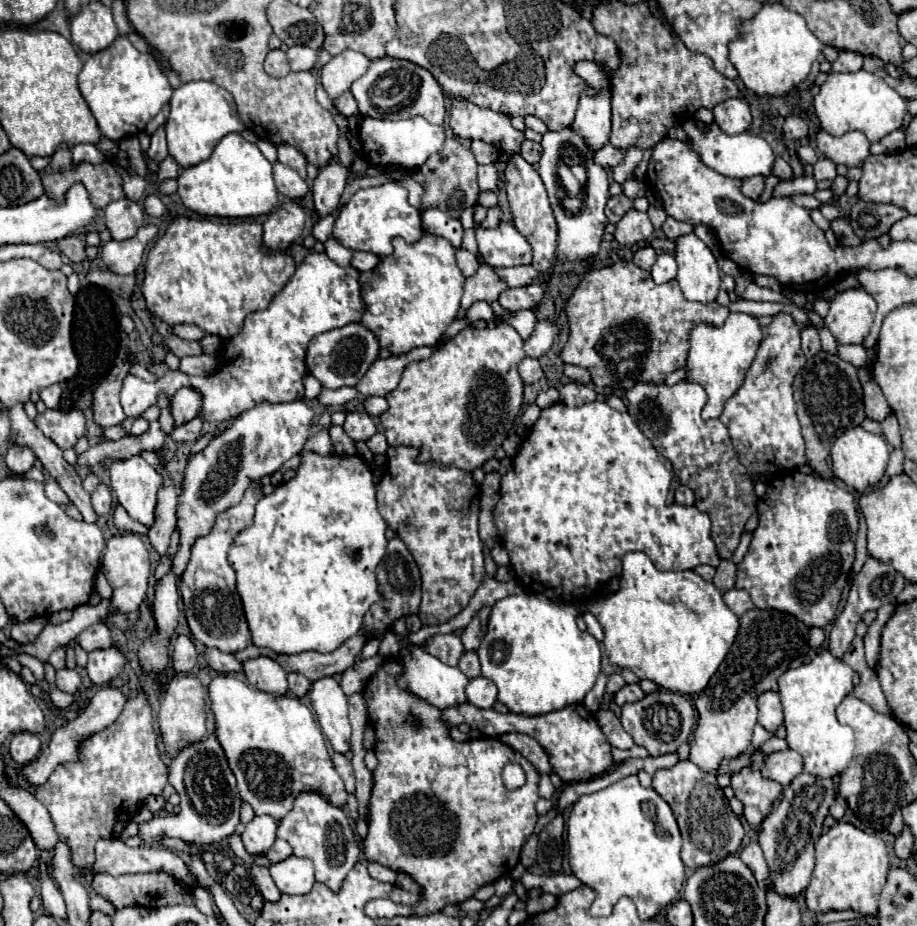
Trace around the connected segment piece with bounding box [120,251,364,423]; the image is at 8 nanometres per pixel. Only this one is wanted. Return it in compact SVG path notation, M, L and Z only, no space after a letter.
M310 251L304 261L296 267L292 279L288 281L288 285L274 295L274 299L270 301L270 305L264 311L254 311L252 315L246 317L244 321L244 329L230 339L230 343L224 347L222 351L222 365L216 373L208 375L208 377L190 377L182 371L168 371L164 377L160 377L156 383L146 383L138 377L134 377L132 373L126 375L122 389L120 389L120 405L126 413L126 417L140 417L148 407L152 407L156 403L158 393L166 393L168 397L172 397L180 387L190 385L196 387L202 395L204 395L204 403L202 403L202 419L210 421L210 423L224 423L230 421L234 417L238 417L242 411L252 409L258 403L286 403L286 401L296 401L304 397L304 385L302 379L308 373L306 367L306 347L310 343L310 339L318 333L336 329L336 327L344 327L350 321L356 323L364 311L364 303L360 299L360 283L358 283L360 273L354 267L340 267L334 261L328 259L326 253L316 253Z

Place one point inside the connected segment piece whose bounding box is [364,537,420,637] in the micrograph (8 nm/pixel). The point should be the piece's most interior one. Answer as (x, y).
(398, 579)

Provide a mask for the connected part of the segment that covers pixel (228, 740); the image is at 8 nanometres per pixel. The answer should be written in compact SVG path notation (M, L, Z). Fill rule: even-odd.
M218 675L208 685L208 699L210 709L214 713L216 739L226 753L232 773L236 775L238 793L244 801L252 805L256 815L272 815L276 821L280 821L292 809L294 797L300 791L320 791L322 795L328 795L328 801L332 805L336 807L346 805L348 793L344 783L340 783L340 777L336 775L336 769L330 761L322 729L316 723L312 711L298 697L292 695L272 697L272 693L250 687L238 677Z

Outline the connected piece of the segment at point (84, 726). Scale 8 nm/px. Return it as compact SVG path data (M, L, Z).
M102 687L98 689L92 699L88 701L88 705L78 713L76 719L72 721L66 721L60 729L56 729L56 733L52 735L52 741L50 745L40 753L40 757L36 757L30 765L22 767L20 771L30 779L30 783L34 785L40 785L48 779L48 775L60 765L60 763L66 763L66 761L76 761L78 759L78 751L80 751L80 743L100 731L104 731L108 725L112 725L116 721L116 717L120 715L122 707L126 703L126 697L118 691L118 689L110 689L110 687Z

